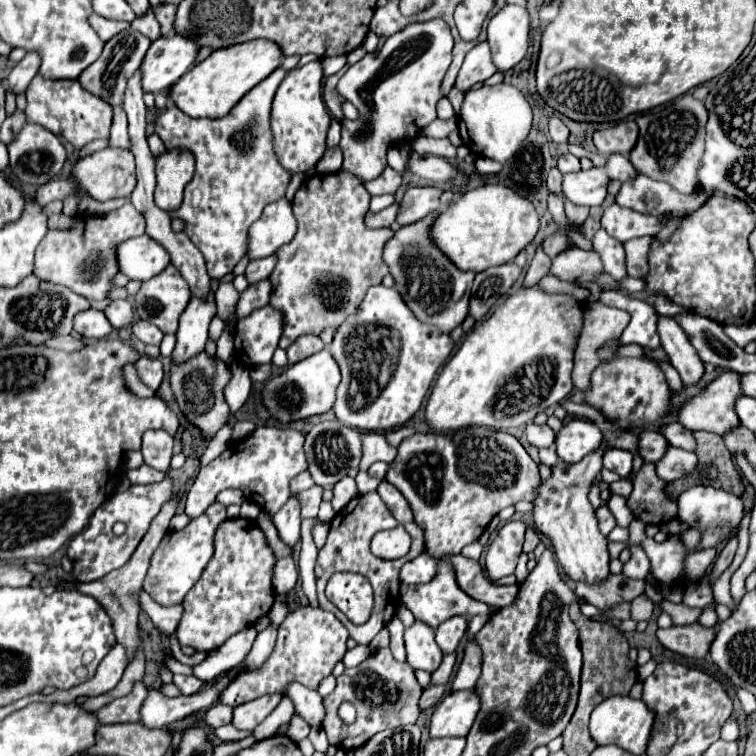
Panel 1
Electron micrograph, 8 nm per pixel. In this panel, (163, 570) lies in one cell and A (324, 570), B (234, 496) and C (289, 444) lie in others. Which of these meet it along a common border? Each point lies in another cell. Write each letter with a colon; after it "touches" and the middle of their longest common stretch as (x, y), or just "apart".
A: apart
B: touches (220, 503)
C: touches (204, 511)

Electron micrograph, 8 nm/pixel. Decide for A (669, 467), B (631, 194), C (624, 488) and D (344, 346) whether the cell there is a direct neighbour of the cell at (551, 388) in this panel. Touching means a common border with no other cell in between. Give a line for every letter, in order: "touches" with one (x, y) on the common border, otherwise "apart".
A: apart
B: apart
C: apart
D: touches (430, 389)

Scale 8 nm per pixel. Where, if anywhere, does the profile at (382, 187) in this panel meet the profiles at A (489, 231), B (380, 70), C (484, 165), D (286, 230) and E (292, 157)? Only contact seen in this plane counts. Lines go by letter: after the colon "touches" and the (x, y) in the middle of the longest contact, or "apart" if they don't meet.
A: apart
B: touches (376, 177)
C: apart
D: apart
E: apart

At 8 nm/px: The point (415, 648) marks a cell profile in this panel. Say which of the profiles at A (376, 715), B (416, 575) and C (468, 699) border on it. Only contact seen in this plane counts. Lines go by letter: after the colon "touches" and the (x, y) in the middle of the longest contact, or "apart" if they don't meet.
A: touches (410, 666)
B: apart
C: apart

